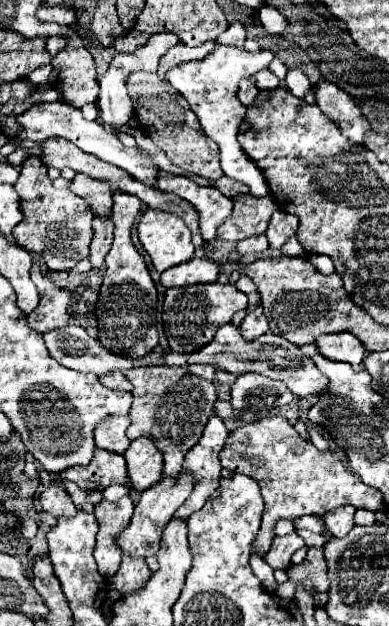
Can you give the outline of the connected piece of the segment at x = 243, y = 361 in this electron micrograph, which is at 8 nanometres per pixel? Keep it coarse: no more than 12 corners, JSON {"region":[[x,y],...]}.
{"region":[[221,325],[187,365],[279,379],[297,397],[327,389],[327,379],[273,333],[253,341]]}

